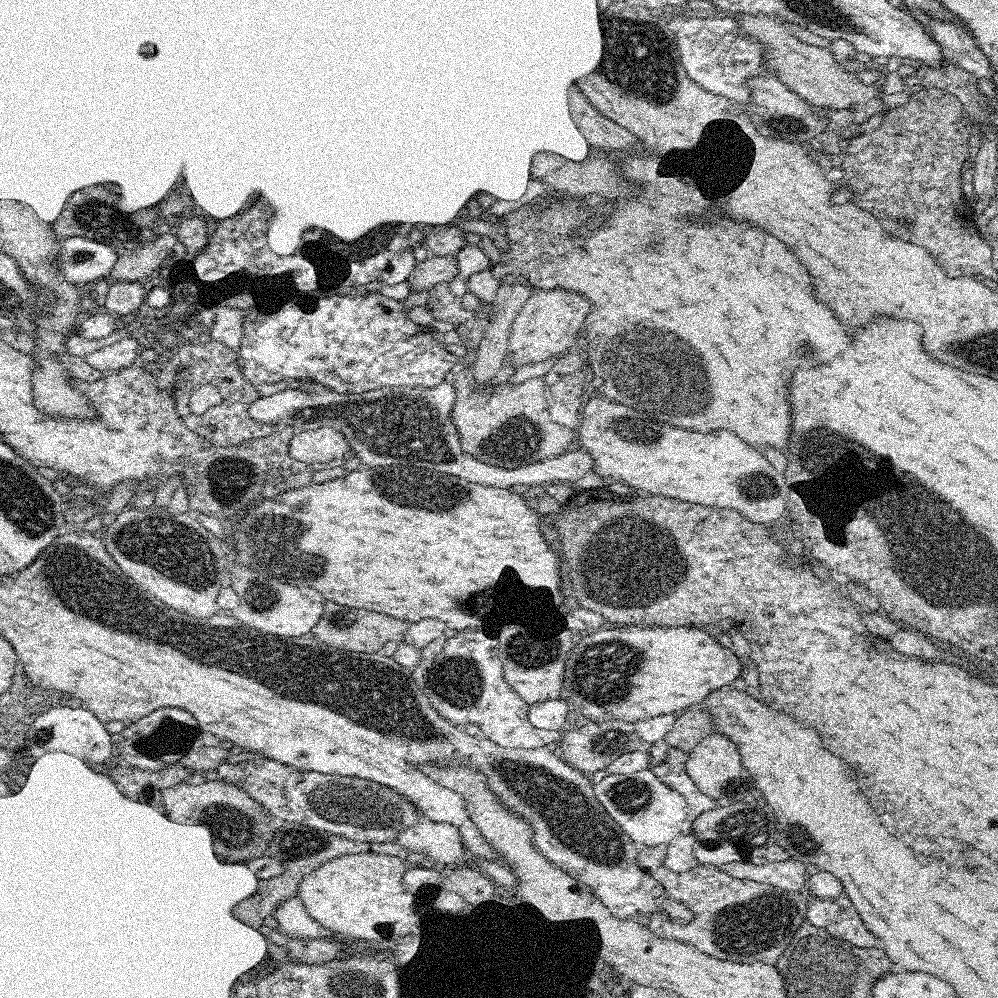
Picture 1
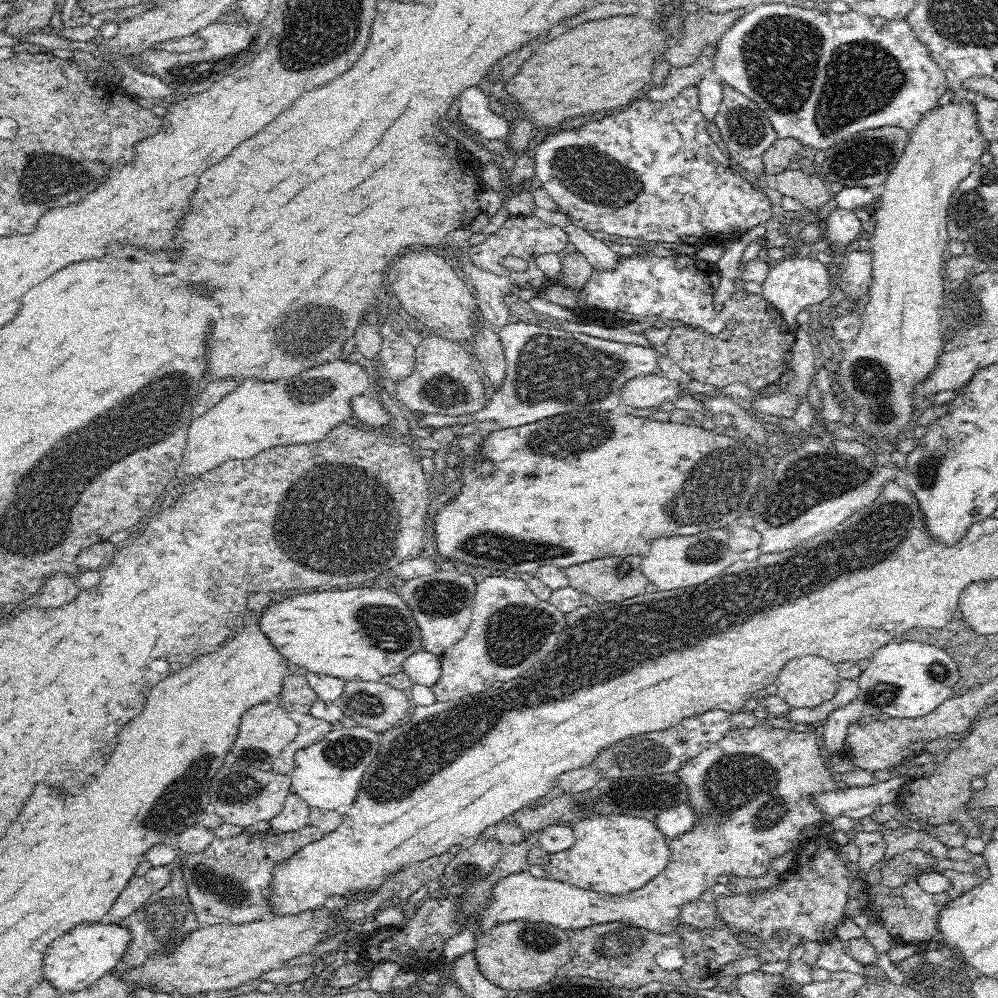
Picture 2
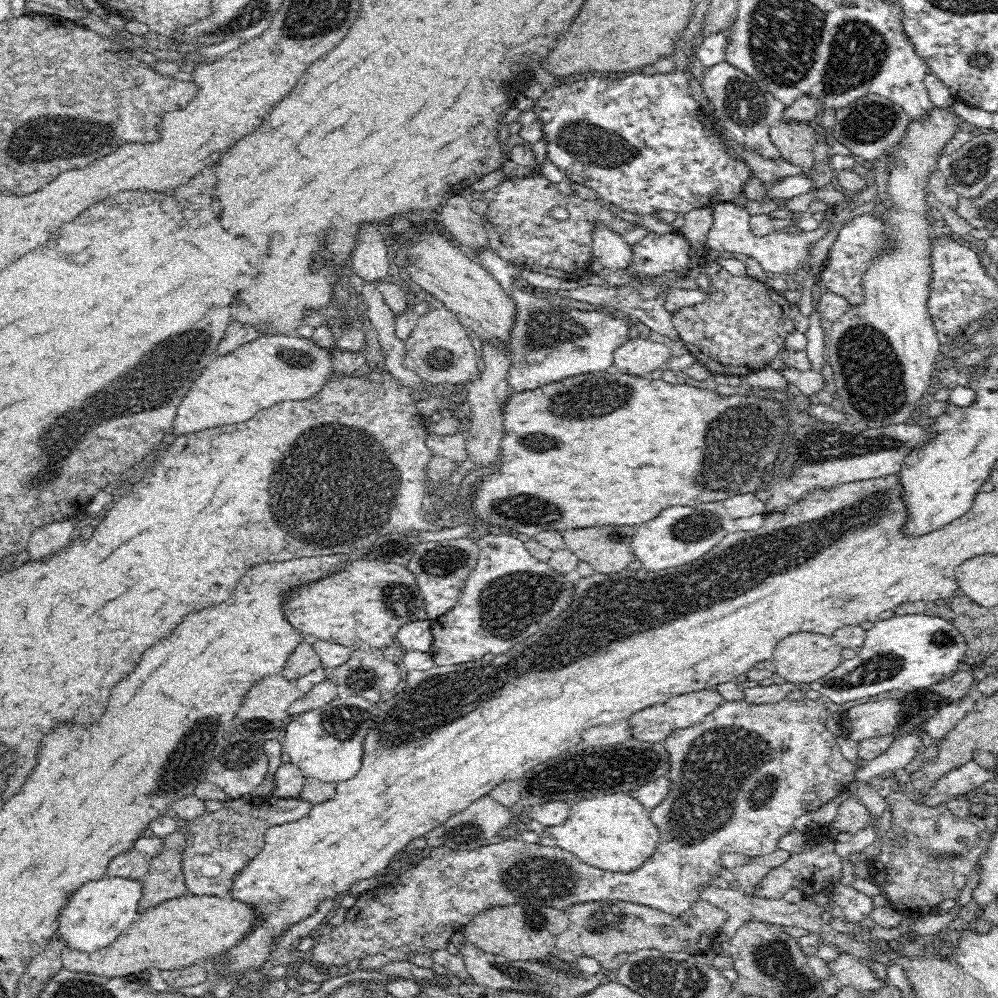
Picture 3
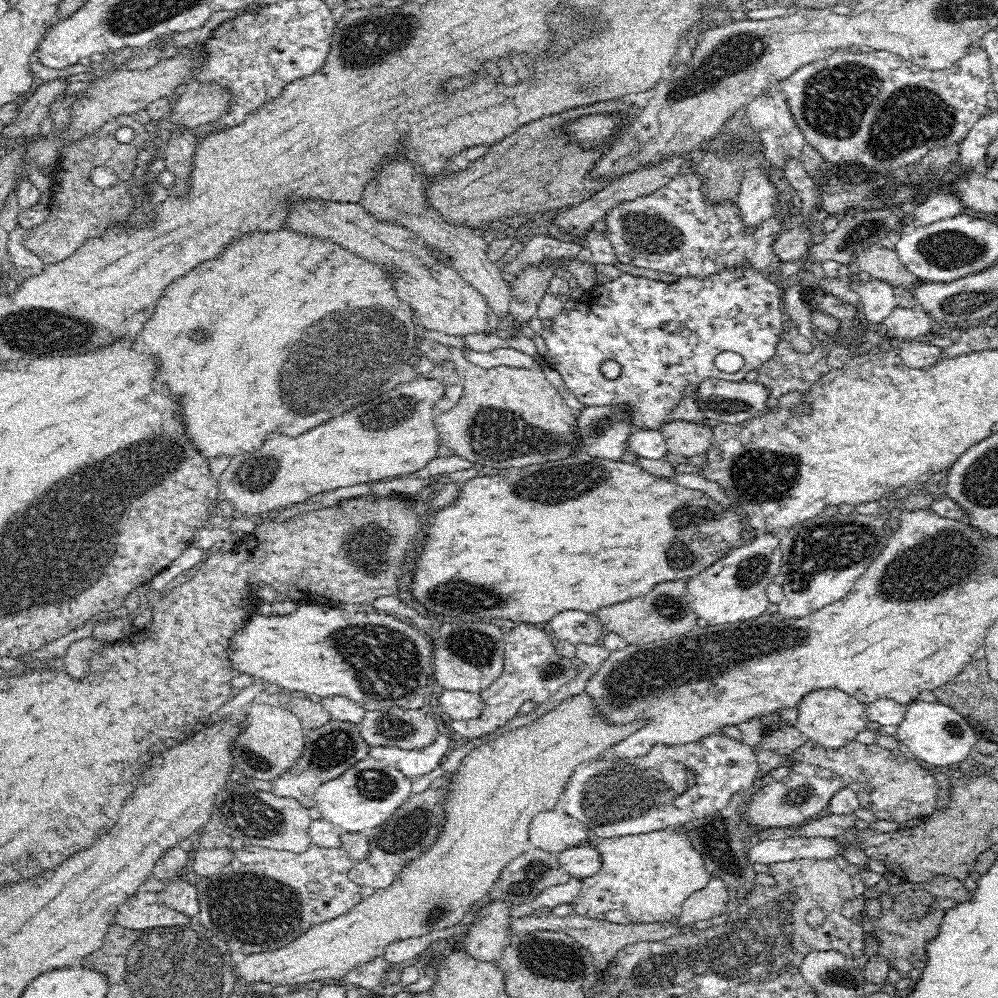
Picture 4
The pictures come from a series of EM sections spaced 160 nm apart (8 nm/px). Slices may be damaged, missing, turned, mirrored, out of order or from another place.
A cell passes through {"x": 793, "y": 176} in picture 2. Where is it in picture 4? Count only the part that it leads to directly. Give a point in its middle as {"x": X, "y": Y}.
{"x": 880, "y": 263}

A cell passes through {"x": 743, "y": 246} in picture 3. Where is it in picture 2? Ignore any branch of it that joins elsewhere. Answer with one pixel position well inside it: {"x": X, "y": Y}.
{"x": 792, "y": 285}

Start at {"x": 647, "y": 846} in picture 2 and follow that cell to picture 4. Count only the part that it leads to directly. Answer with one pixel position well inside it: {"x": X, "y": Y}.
{"x": 645, "y": 879}

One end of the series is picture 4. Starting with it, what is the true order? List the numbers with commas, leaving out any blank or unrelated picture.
4, 1, 2, 3

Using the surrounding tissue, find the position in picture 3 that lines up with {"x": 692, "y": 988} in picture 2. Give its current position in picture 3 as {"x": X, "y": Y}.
{"x": 686, "y": 959}

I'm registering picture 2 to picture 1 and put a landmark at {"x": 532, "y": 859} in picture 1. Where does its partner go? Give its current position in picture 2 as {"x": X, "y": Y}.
{"x": 445, "y": 814}

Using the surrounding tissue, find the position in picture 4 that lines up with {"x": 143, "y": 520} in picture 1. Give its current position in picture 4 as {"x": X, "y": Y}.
{"x": 862, "y": 509}

